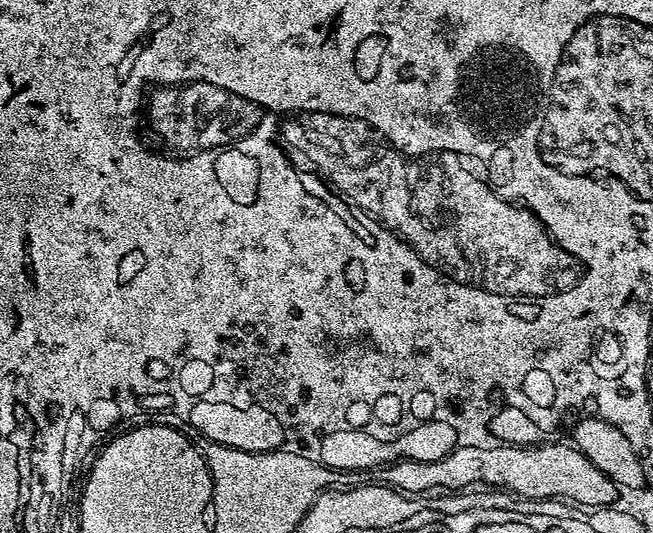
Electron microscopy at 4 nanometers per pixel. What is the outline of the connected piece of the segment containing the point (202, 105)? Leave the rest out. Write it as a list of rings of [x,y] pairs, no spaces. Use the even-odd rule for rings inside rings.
[[[144,80],[144,84],[140,84],[140,101],[136,103],[136,141],[140,144],[140,148],[144,148],[147,156],[153,156],[155,160],[172,160],[172,164],[185,164],[196,160],[200,156],[220,156],[220,84],[216,84],[216,80]]]

